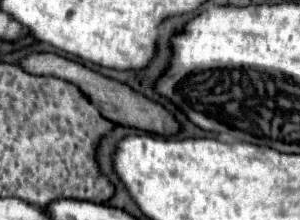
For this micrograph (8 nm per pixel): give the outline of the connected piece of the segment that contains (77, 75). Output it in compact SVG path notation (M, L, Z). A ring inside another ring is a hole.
M31 54L27 56L21 66L31 72L31 74L37 74L37 76L55 76L55 78L61 78L61 80L67 80L75 86L79 86L83 90L83 94L95 102L95 106L99 108L99 112L115 122L115 124L121 124L121 126L131 126L131 128L139 128L139 130L145 130L145 132L153 132L153 134L159 134L159 136L175 136L179 134L181 130L181 124L177 122L177 118L165 108L161 106L159 102L153 102L149 98L145 98L143 94L131 90L127 84L121 84L117 80L111 80L99 72L93 72L89 68L85 68L83 64L79 62L73 62L73 60L67 60L63 56L57 56L57 54Z

